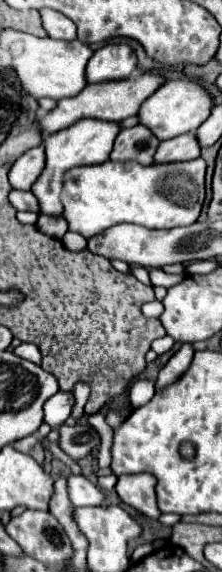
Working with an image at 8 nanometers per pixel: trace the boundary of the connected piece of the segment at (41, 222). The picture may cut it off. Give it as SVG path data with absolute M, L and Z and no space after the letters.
M48 216L38 218L36 226L38 226L38 230L44 232L46 236L58 238L58 240L60 240L60 238L66 234L66 230L68 230L68 224L66 224L64 218L48 218Z

